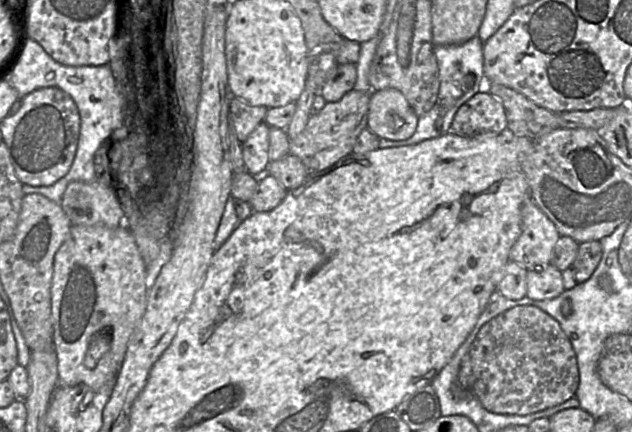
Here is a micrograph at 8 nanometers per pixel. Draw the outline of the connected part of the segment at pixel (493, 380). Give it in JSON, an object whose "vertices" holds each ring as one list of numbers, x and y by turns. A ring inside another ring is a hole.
{"vertices":[[519,305,481,327,461,361,457,381,488,411,524,416,574,397,580,375,576,353,559,322,536,306]]}

